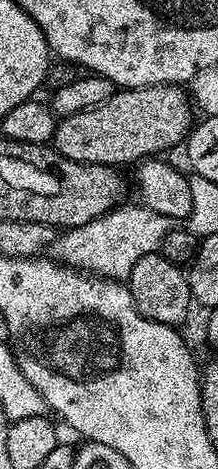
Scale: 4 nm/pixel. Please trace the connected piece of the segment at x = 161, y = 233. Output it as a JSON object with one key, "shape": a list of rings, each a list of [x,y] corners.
{"shape":[[[139,203],[127,205],[117,207],[112,212],[107,213],[105,217],[94,219],[77,229],[63,230],[50,246],[51,256],[59,264],[67,265],[77,271],[83,271],[88,275],[95,275],[105,279],[128,278],[130,271],[134,267],[134,263],[138,263],[138,259],[142,259],[142,255],[150,255],[157,252],[163,246],[164,239],[168,236],[170,229],[169,226],[164,226],[167,225],[166,219],[162,215],[155,213],[154,210],[145,209]]]}

